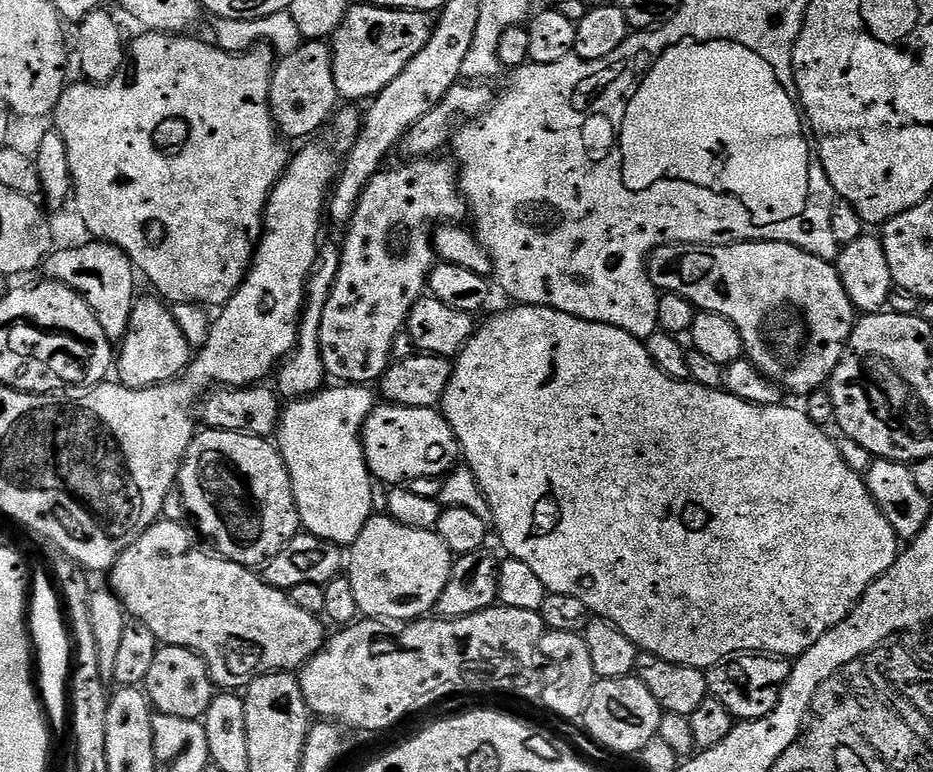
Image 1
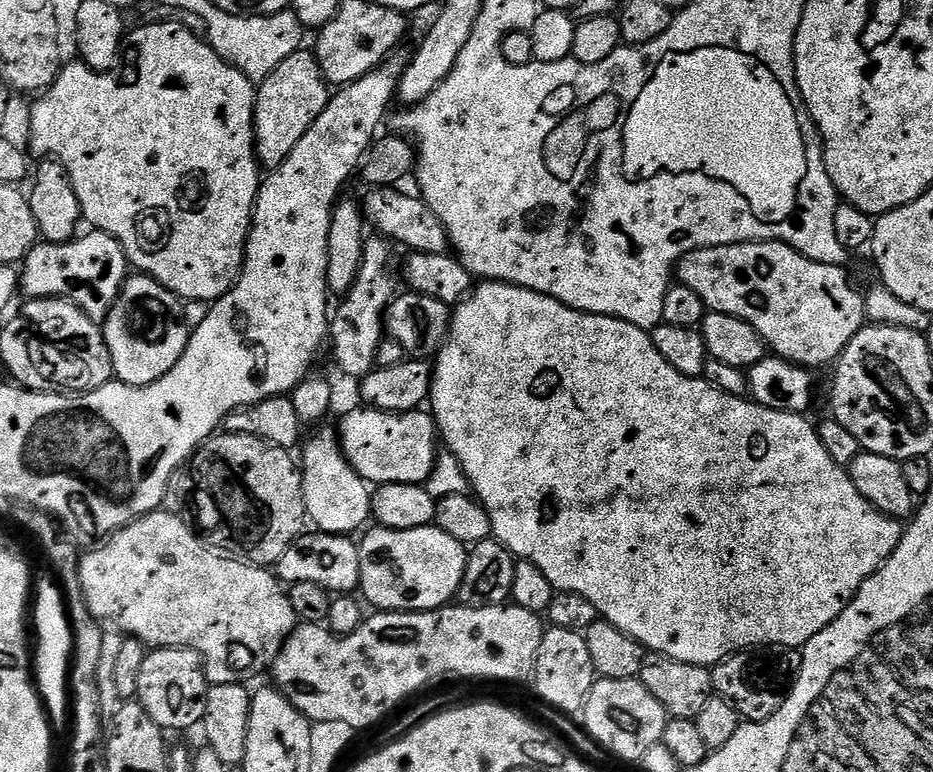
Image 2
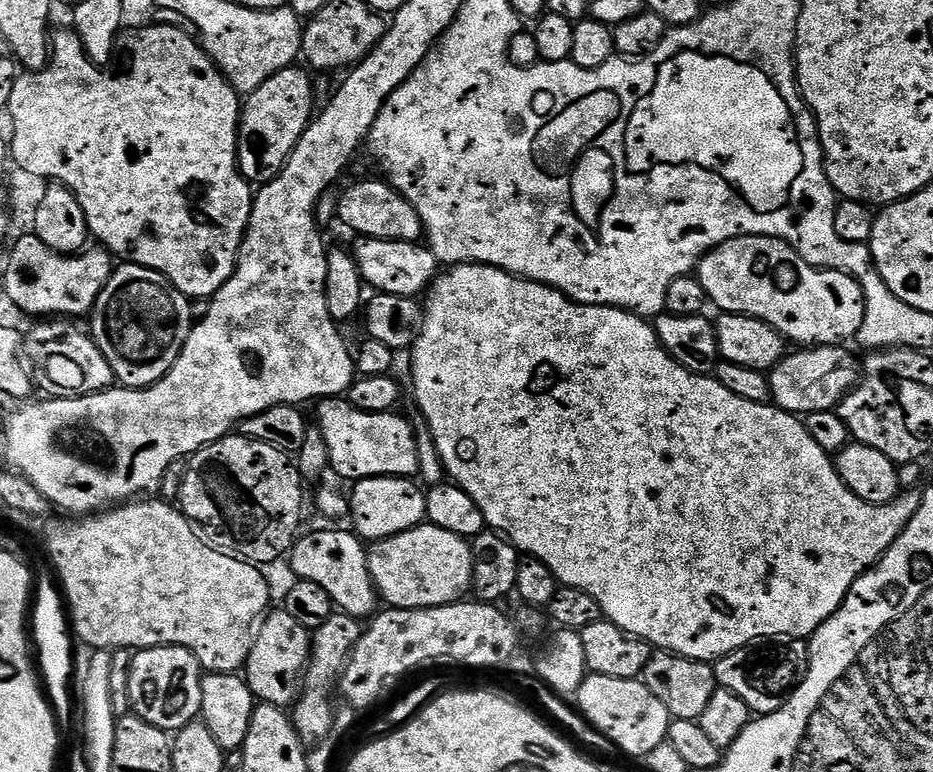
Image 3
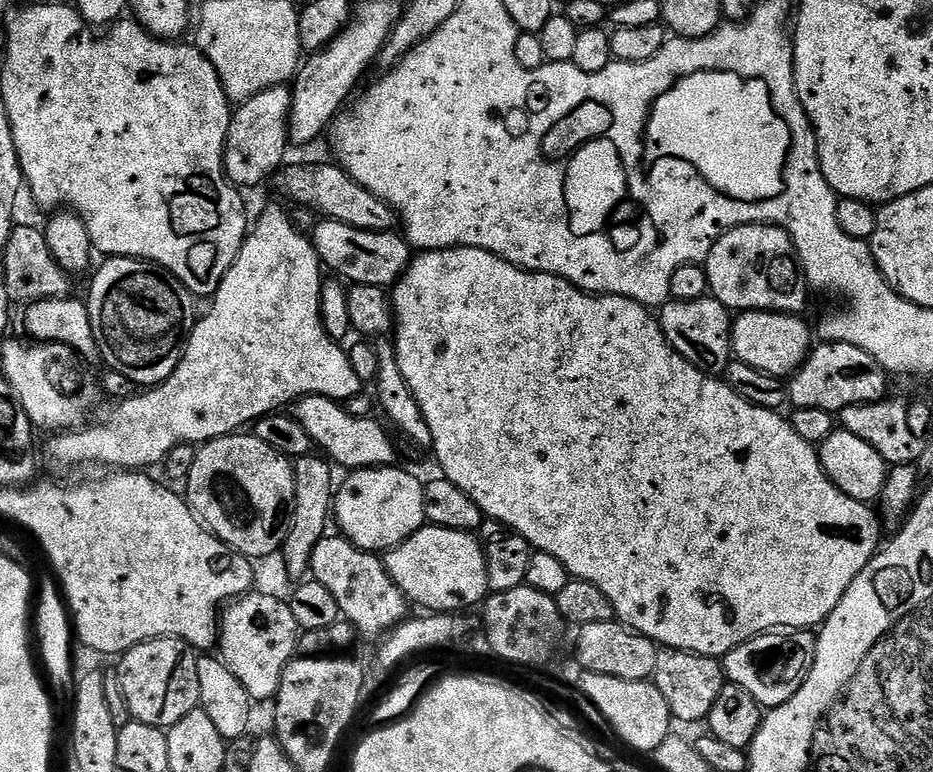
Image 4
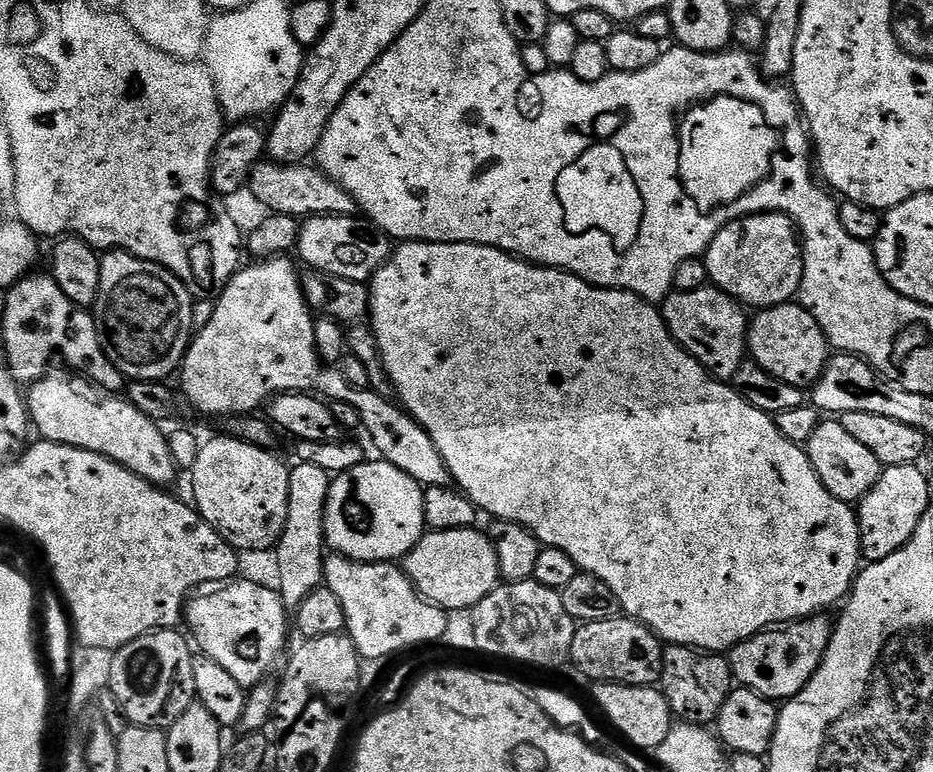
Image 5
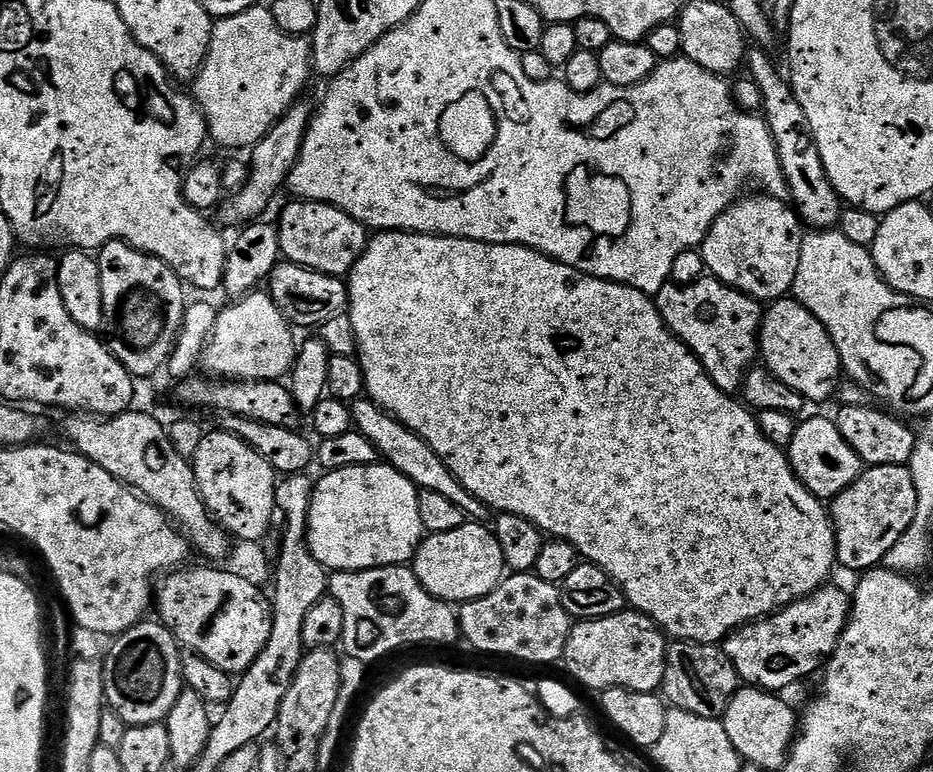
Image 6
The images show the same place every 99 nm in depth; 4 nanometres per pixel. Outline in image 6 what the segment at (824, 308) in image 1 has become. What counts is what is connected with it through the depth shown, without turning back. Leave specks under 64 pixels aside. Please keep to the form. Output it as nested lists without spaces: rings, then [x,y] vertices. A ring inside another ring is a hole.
[[[745,195],[731,204],[714,222],[698,251],[704,255],[705,269],[715,279],[758,301],[771,302],[791,293],[792,283],[800,272],[806,228],[787,199],[759,195]]]

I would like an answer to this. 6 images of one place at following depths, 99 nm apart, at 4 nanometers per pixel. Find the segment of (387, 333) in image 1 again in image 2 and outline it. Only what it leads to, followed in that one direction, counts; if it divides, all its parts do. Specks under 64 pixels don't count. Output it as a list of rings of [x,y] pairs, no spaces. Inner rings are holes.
[[[368,238],[364,242],[362,266],[354,286],[335,305],[330,316],[330,352],[336,364],[348,376],[362,378],[376,367],[376,355],[381,340],[385,339],[384,312],[398,295],[398,272],[392,269],[393,245],[383,238]]]

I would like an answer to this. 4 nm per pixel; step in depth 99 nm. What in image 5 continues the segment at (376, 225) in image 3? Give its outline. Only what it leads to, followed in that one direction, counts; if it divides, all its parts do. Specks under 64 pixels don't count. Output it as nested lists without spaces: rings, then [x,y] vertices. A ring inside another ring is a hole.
[[[261,162],[255,164],[252,173],[248,175],[246,185],[255,197],[266,202],[270,211],[278,215],[288,215],[295,218],[310,216],[351,216],[357,211],[354,198],[320,171],[319,167],[311,163],[277,164],[275,162]]]

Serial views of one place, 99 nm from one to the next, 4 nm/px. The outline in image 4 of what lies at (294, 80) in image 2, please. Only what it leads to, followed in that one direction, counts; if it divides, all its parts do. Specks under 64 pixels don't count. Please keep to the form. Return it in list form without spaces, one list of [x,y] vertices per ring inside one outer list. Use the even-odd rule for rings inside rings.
[[[281,86],[265,88],[233,111],[224,147],[224,172],[237,189],[263,185],[280,171],[285,163],[284,155],[290,149],[288,119],[291,105],[291,87]]]

